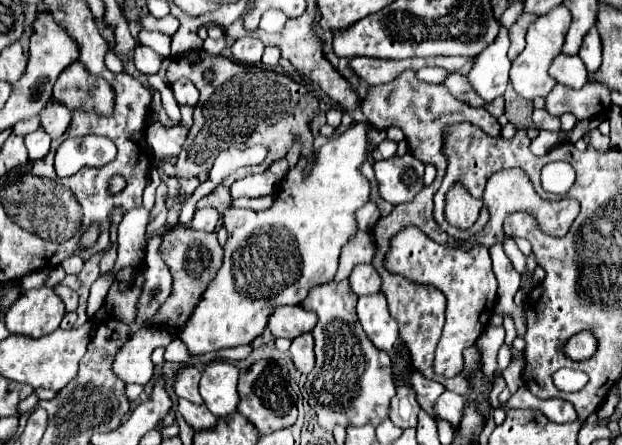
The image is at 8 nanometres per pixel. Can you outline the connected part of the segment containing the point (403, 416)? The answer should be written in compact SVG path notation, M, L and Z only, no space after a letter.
M401 340L397 344L397 356L403 356L407 360L407 366L399 374L399 378L395 380L397 394L395 394L395 398L391 400L391 406L389 406L389 420L399 428L411 428L417 422L417 414L419 414L421 406L419 406L417 398L415 398L415 390L409 384L411 358L409 358L409 352L407 352L407 348L405 348L405 344Z

